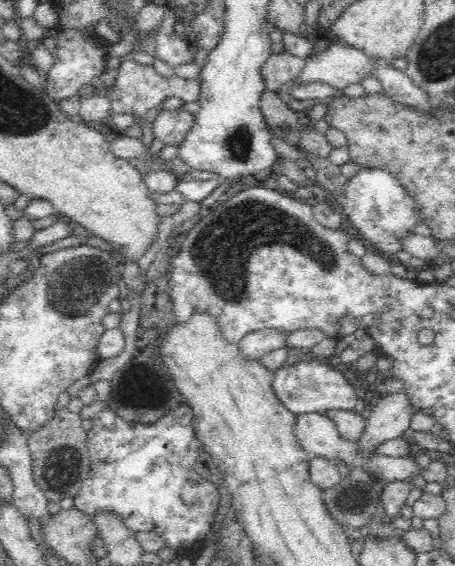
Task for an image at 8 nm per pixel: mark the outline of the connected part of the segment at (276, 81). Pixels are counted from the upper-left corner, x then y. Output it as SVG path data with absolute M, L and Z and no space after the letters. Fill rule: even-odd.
M282 52L282 54L272 54L260 74L262 74L262 80L264 80L264 86L268 88L268 92L278 92L282 86L286 86L288 82L294 82L300 78L304 66L306 66L308 60L304 58L298 58L294 54L288 54L288 52Z

